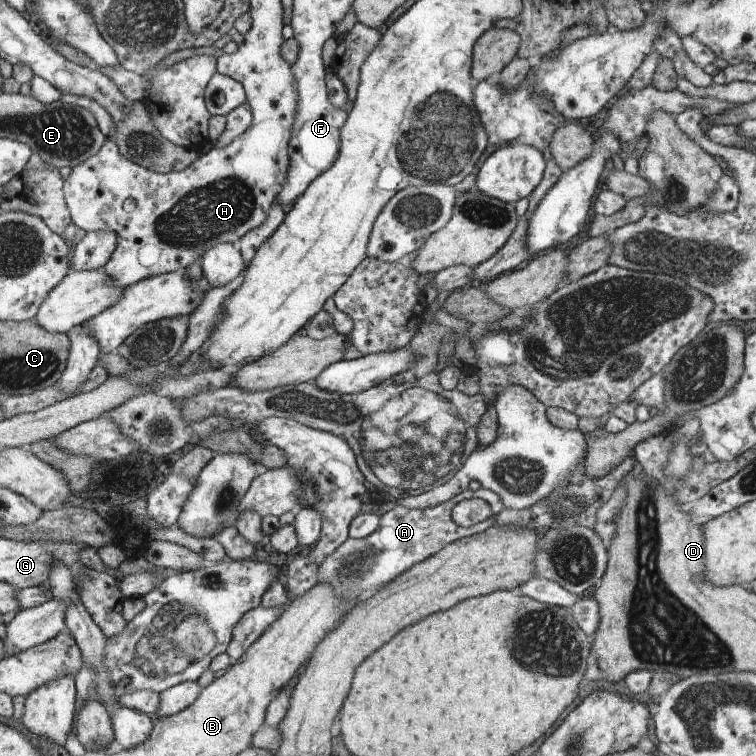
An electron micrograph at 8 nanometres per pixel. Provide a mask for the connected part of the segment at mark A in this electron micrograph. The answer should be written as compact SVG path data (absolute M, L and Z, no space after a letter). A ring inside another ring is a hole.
M474 486L454 496L438 506L425 508L424 510L408 510L404 506L396 507L383 515L380 515L380 522L376 532L363 539L348 537L332 554L329 554L320 566L317 566L316 584L330 584L334 594L342 600L348 598L363 597L363 593L374 590L382 584L393 581L411 566L430 558L442 548L460 540L462 537L469 537L484 532L486 529L497 525L496 515L505 509L500 497L490 489ZM472 496L486 496L488 504L492 506L492 516L476 526L460 528L452 520L452 508L466 498Z

